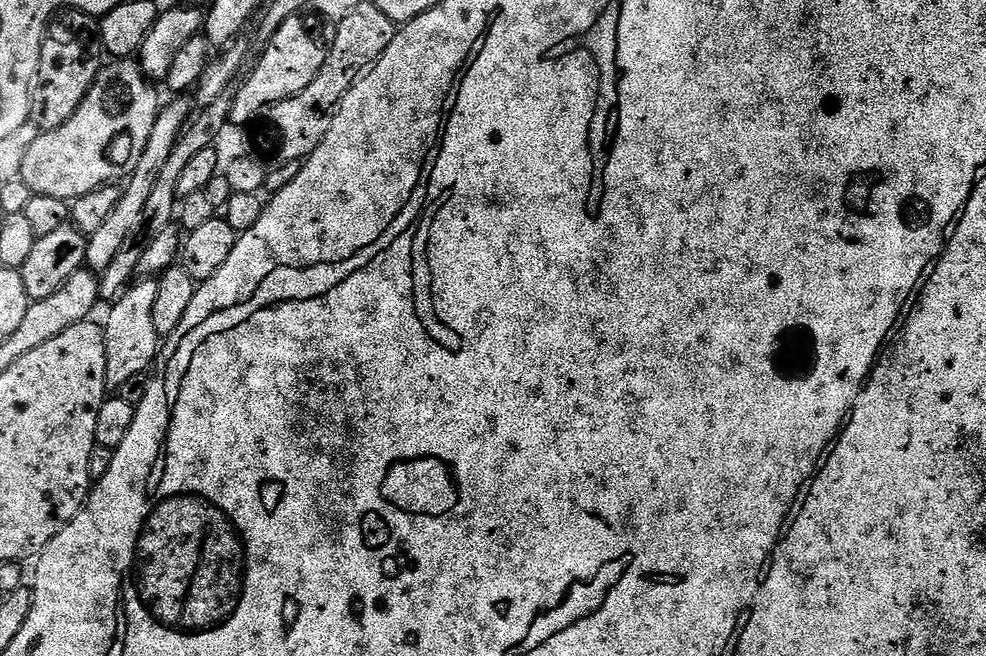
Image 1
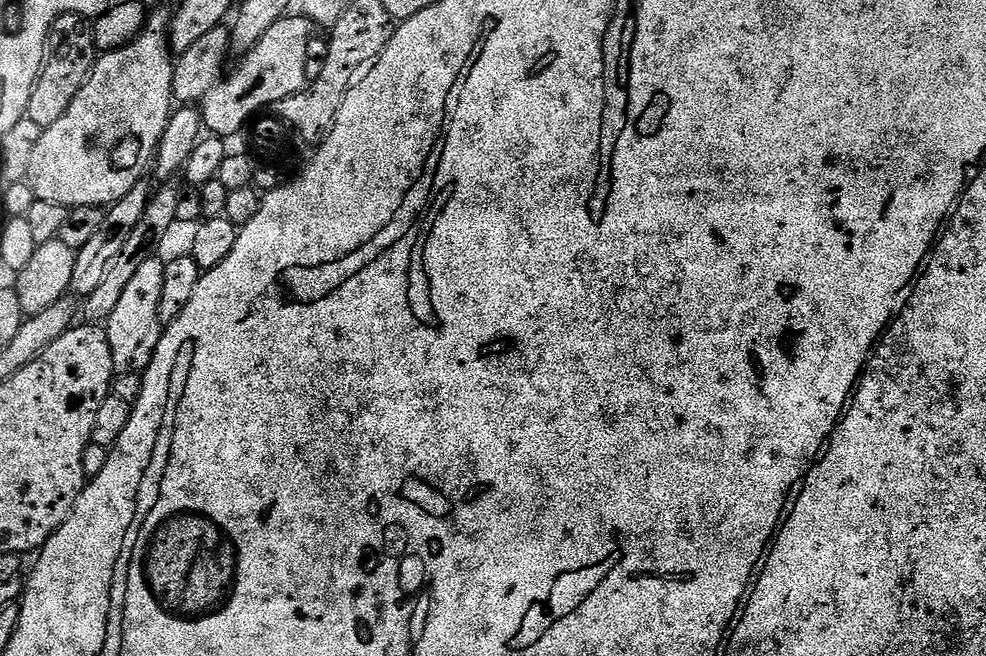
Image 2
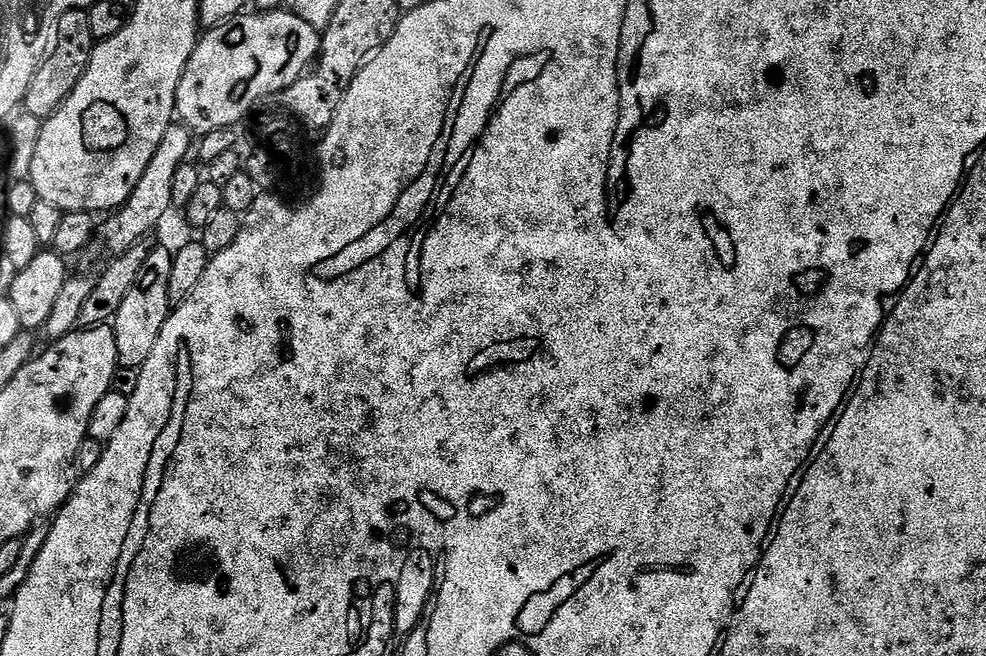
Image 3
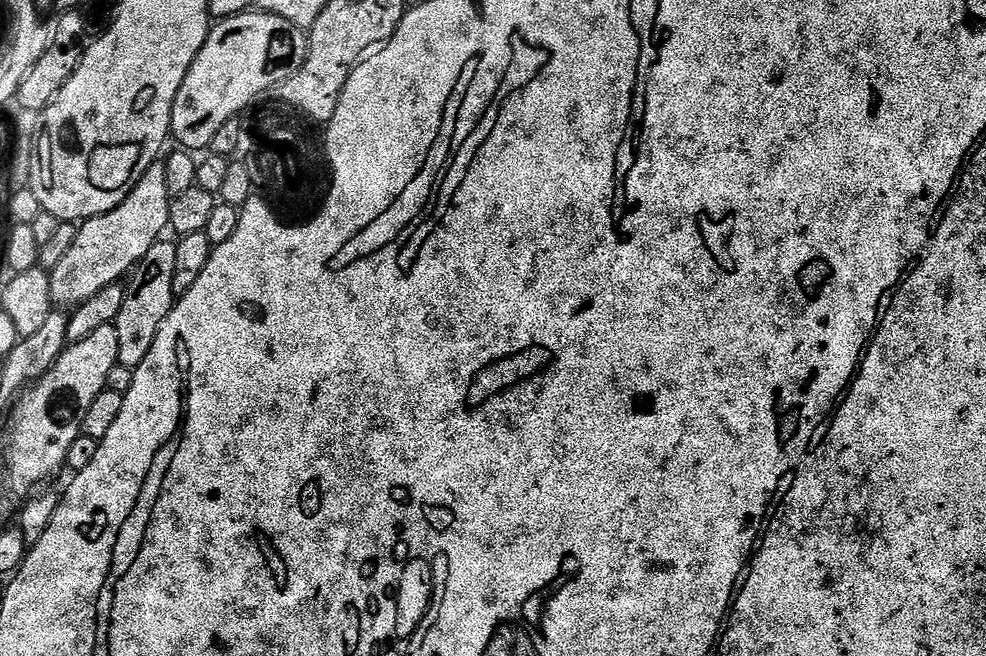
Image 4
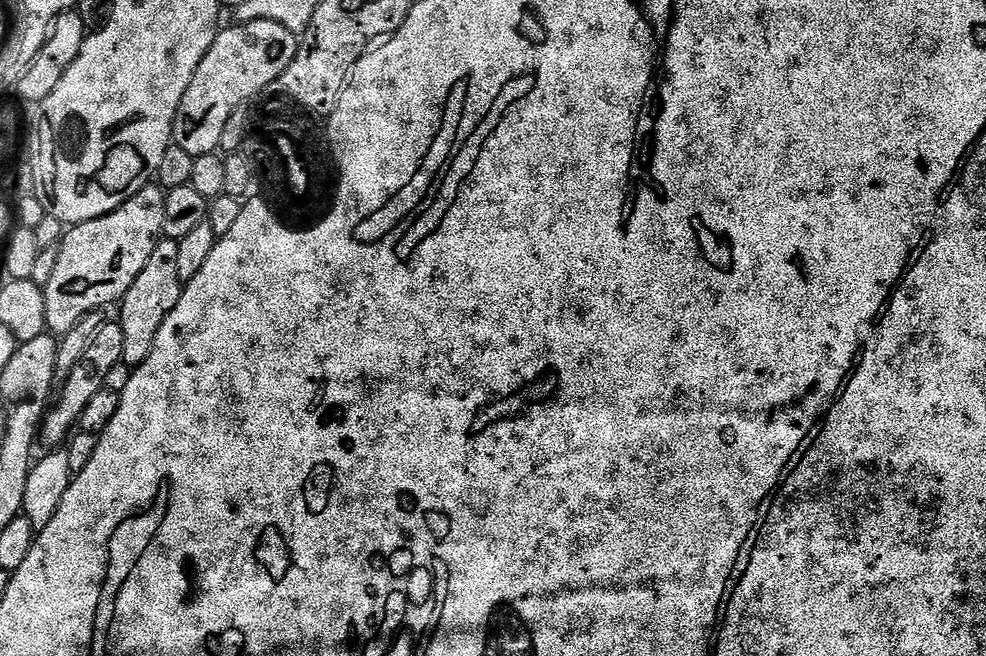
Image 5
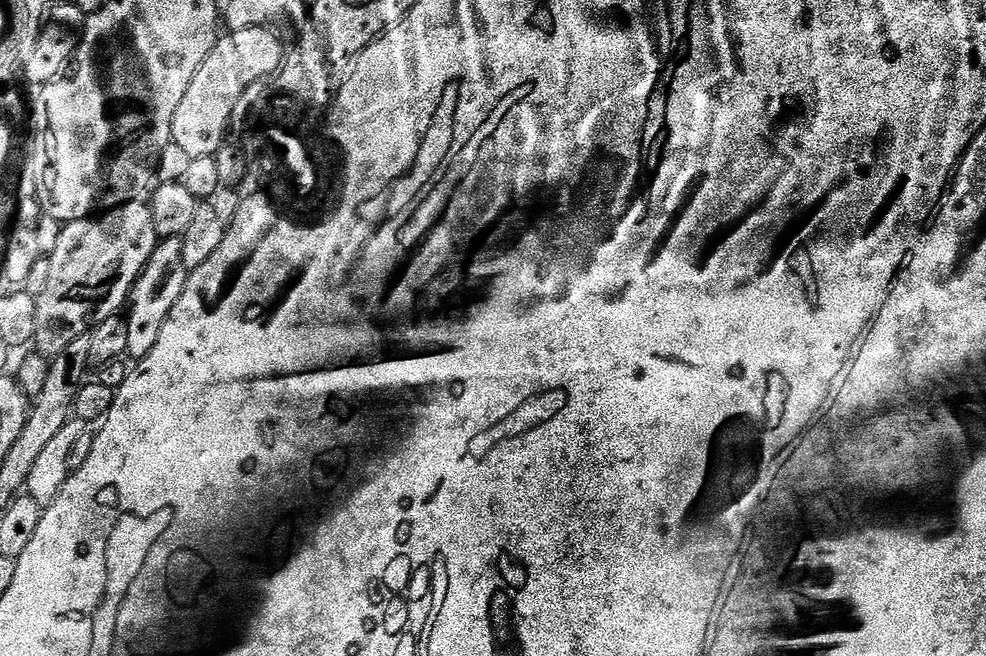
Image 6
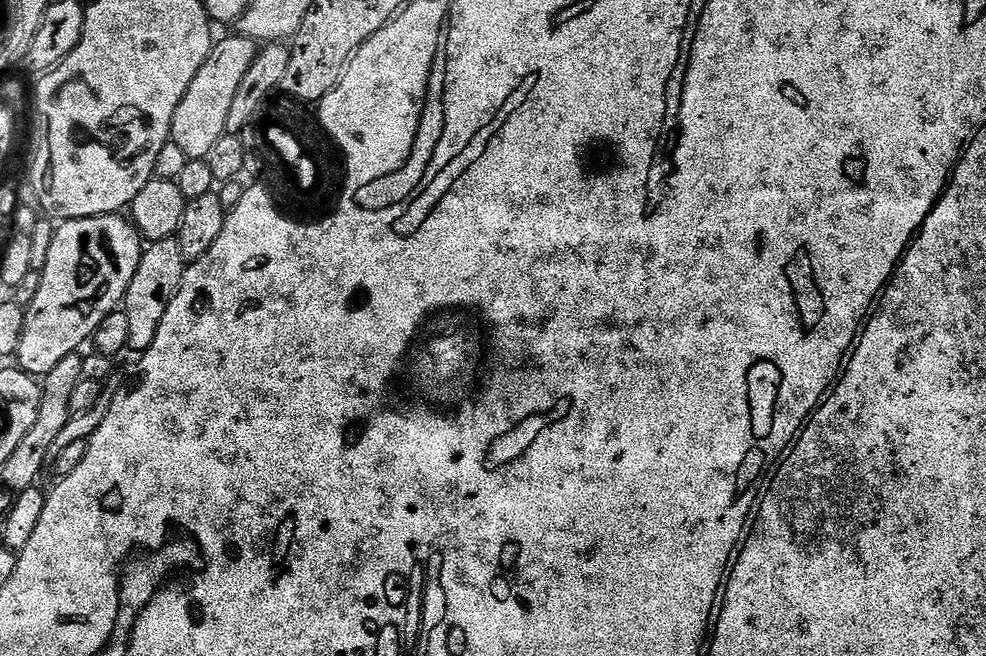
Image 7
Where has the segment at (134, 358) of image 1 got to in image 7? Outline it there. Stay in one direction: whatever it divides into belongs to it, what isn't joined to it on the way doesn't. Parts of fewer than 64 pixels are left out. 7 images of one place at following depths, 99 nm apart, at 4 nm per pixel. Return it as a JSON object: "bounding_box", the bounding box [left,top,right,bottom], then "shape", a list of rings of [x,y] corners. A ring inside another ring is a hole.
{"bounding_box":[122,239,186,354],"shape":[[[179,239],[154,240],[141,251],[138,270],[126,290],[122,305],[122,310],[130,321],[128,348],[131,351],[142,354],[154,342],[158,334],[158,326],[162,326],[162,318],[170,302],[178,294],[185,267],[186,261]]]}

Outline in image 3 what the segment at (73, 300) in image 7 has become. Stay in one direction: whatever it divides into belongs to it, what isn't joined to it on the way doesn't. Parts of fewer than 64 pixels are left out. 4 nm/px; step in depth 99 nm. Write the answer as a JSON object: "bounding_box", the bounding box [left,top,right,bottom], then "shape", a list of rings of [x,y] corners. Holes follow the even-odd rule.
{"bounding_box":[99,122,194,254],"shape":[[[173,122],[166,130],[162,142],[158,142],[158,150],[154,150],[154,158],[150,158],[150,166],[146,166],[146,174],[138,178],[138,186],[130,194],[130,198],[124,203],[123,208],[113,211],[107,217],[108,220],[99,225],[99,239],[104,239],[106,247],[112,254],[119,254],[130,250],[140,240],[149,234],[155,233],[158,220],[162,214],[173,208],[172,183],[174,174],[178,174],[178,166],[182,166],[189,159],[188,151],[194,148],[194,136],[187,128]]]}

